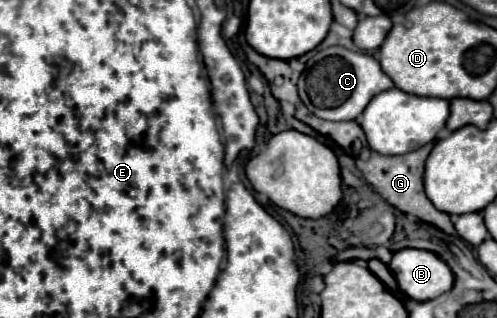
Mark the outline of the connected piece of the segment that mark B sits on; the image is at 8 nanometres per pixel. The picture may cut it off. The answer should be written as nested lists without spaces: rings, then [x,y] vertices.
[[[404,248],[394,252],[390,270],[400,290],[416,302],[438,298],[454,286],[454,274],[448,264],[428,250]]]

